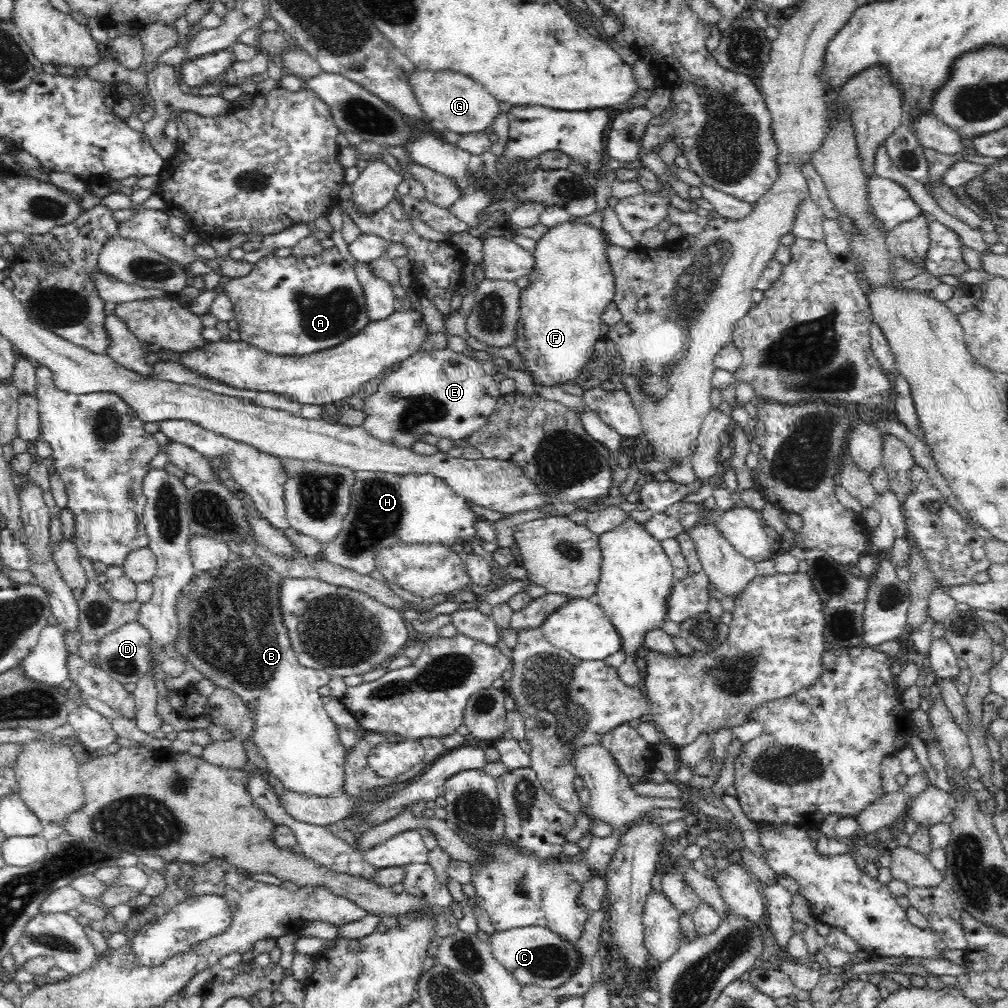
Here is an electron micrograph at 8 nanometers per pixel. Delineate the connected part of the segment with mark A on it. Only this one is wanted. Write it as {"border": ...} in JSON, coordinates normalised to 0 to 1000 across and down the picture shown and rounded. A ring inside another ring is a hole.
{"border":[[[332,244],[323,246],[315,254],[263,254],[251,263],[246,274],[228,277],[221,284],[221,291],[232,302],[233,317],[237,321],[239,337],[276,353],[302,353],[331,345],[359,329],[366,320],[361,287],[354,277],[351,265],[337,253]]]}

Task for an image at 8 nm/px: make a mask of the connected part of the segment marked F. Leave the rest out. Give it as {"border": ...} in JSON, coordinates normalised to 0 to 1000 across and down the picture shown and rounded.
{"border":[[[569,217],[543,227],[532,241],[531,263],[524,273],[524,284],[517,288],[517,314],[509,337],[532,387],[536,383],[555,384],[573,375],[575,367],[587,358],[589,341],[598,336],[596,313],[611,292],[600,253],[603,241],[596,226]]]}

